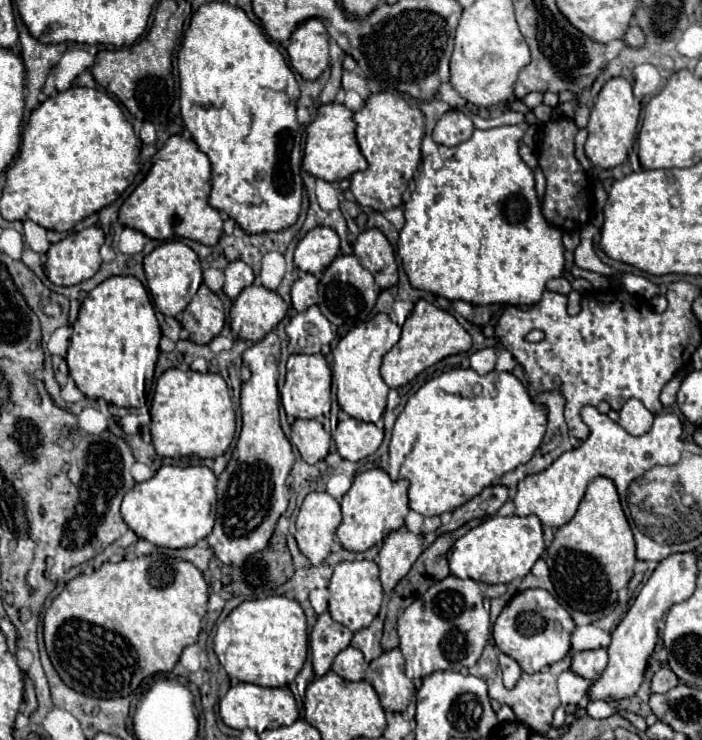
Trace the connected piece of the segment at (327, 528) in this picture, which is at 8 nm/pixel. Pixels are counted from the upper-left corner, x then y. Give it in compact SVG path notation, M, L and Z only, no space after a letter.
M318 491L306 495L296 517L296 543L312 565L320 565L328 557L340 523L342 511L334 497Z

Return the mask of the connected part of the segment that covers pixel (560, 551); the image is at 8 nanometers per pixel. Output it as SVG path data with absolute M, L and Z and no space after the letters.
M596 477L588 485L576 515L554 533L554 541L548 553L544 553L544 559L558 599L568 607L582 613L596 613L616 603L618 591L632 579L636 555L630 525L610 479Z

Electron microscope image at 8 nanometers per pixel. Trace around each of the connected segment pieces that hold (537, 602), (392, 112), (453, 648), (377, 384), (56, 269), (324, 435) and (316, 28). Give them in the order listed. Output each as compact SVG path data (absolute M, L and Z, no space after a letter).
M526 589L518 593L500 613L492 627L492 637L496 647L510 655L526 673L536 673L546 665L560 661L570 651L570 633L574 631L574 621L568 611L546 591L546 589Z
M376 93L370 95L366 105L354 113L354 121L358 145L368 161L366 171L358 171L350 177L350 191L354 193L356 203L380 213L400 207L404 191L420 163L420 143L424 137L422 111L410 107L406 99L394 97L392 93Z
M446 577L432 585L398 619L398 637L408 679L422 679L434 671L472 667L490 639L490 615L482 607L478 583L472 579Z
M386 313L374 315L370 321L360 323L346 337L340 339L332 352L332 379L338 385L338 403L350 417L366 423L376 423L384 409L390 387L380 377L380 365L386 351L390 351L400 339L400 325L394 323Z
M86 227L50 245L46 253L46 275L54 285L76 285L90 279L102 265L100 247L104 233L100 227Z
M298 419L292 425L290 443L300 451L300 457L308 465L314 465L314 463L322 461L328 455L330 442L331 434L324 431L322 423L314 421L314 419L310 419L310 421Z
M308 19L296 27L288 45L290 66L302 79L316 79L328 67L328 33L320 19Z

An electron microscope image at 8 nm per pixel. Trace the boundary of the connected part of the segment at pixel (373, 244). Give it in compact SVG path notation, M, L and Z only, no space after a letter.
M378 229L362 231L354 243L354 255L374 275L382 289L398 283L398 265L394 249Z

